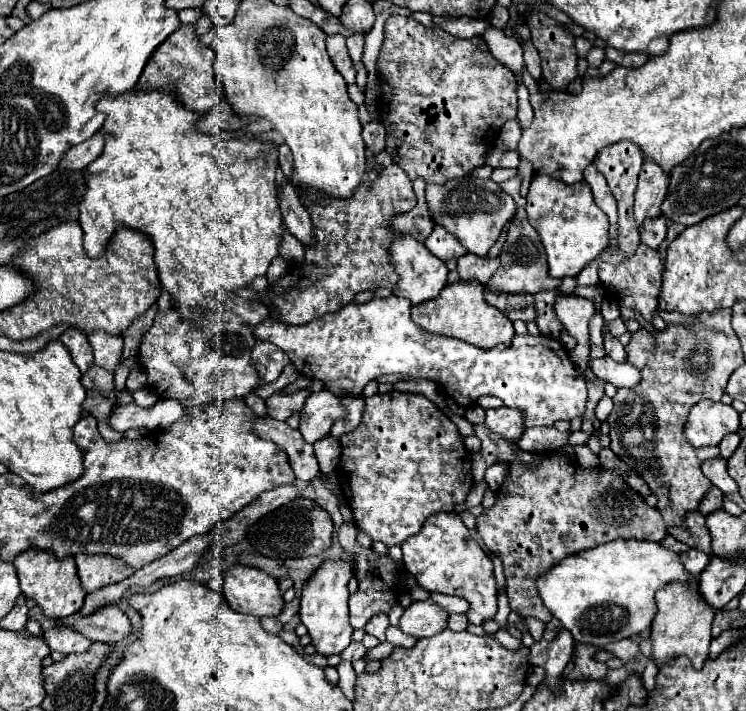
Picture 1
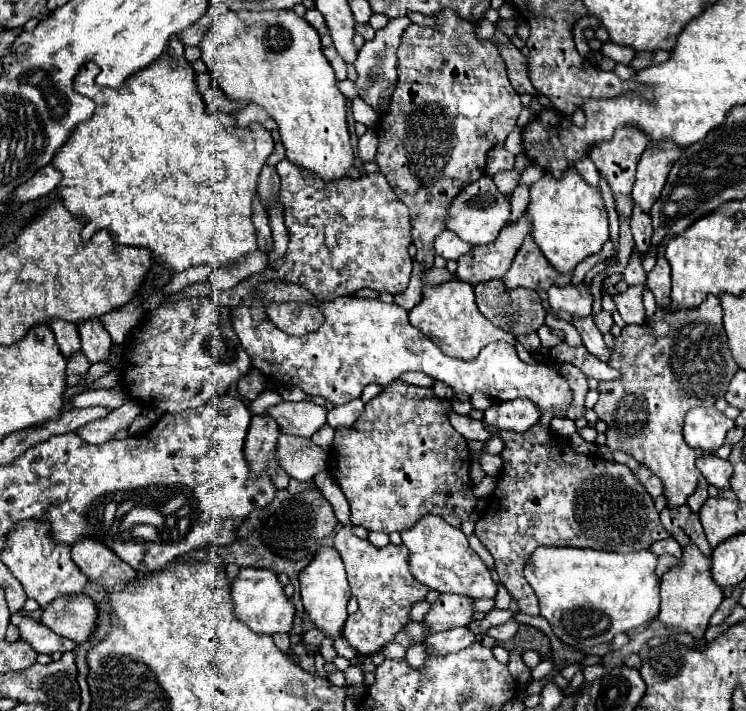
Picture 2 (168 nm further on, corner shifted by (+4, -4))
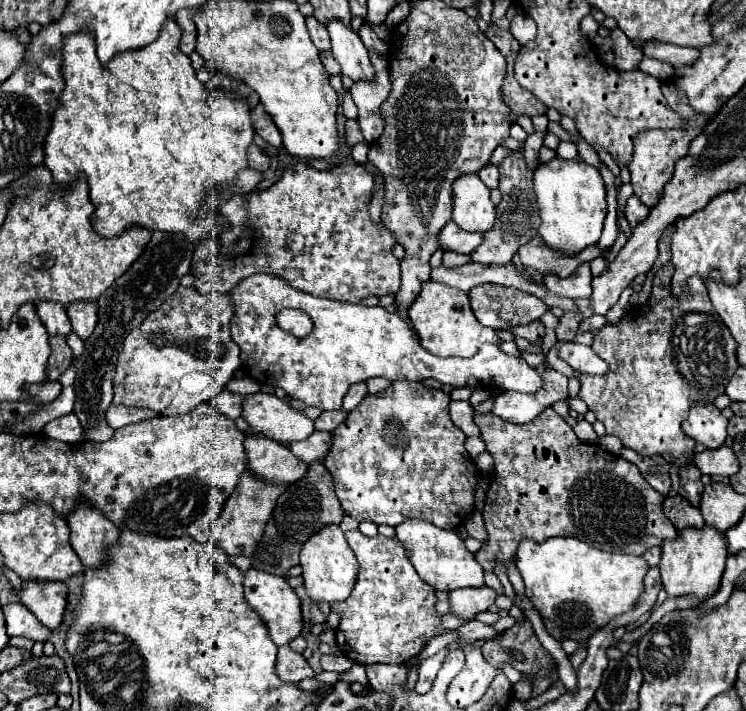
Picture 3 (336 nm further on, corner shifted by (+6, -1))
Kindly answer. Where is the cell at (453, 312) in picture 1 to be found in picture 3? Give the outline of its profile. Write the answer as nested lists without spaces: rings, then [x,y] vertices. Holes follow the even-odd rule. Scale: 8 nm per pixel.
[[[436,281],[422,283],[422,291],[412,303],[408,317],[420,335],[422,347],[438,357],[474,357],[484,343],[500,343],[496,331],[478,323],[464,291]]]

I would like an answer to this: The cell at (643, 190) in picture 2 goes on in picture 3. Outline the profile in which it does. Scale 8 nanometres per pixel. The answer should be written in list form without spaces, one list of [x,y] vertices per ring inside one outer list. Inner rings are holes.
[[[666,79],[662,81],[662,93],[666,97],[666,101],[670,103],[670,107],[688,117],[688,127],[686,131],[680,131],[680,129],[668,129],[668,131],[662,131],[662,129],[646,129],[646,131],[640,131],[638,137],[634,139],[634,153],[632,153],[632,159],[628,163],[628,171],[630,171],[630,177],[632,177],[632,187],[634,187],[634,195],[646,205],[646,207],[654,207],[662,193],[664,193],[664,185],[670,181],[670,177],[674,175],[674,165],[678,159],[686,157],[688,153],[688,147],[690,147],[690,141],[702,133],[702,129],[706,127],[706,123],[710,123],[710,119],[714,119],[714,115],[700,115],[696,113],[694,109],[690,109],[688,105],[688,99],[686,95],[676,89],[672,85],[672,79]]]

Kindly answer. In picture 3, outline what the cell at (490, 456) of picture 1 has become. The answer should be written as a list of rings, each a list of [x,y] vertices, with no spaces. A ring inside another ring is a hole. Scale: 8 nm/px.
[[[452,401],[450,403],[450,417],[458,429],[466,435],[478,435],[478,427],[474,425],[474,409],[468,401]]]

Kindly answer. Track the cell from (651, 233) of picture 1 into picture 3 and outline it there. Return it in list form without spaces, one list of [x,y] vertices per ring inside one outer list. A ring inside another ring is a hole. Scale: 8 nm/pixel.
[[[632,195],[626,201],[626,209],[624,211],[626,211],[626,219],[628,219],[630,227],[636,227],[638,223],[642,223],[648,217],[648,213],[650,213],[650,209],[646,205],[642,205],[642,201],[636,195]]]

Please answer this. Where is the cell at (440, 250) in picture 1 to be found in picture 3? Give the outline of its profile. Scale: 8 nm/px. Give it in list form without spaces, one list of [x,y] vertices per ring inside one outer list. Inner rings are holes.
[[[448,221],[438,239],[442,249],[470,255],[482,243],[482,233],[466,233],[454,221]]]

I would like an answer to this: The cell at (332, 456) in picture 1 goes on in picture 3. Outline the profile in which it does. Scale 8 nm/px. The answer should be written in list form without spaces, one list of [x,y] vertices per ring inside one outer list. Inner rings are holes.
[[[322,411],[322,415],[314,421],[318,431],[334,431],[344,419],[346,419],[346,411]]]

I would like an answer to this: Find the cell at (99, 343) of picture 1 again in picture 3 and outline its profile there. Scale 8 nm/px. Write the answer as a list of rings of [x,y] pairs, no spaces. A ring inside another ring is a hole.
[[[76,301],[68,305],[68,317],[72,321],[72,331],[80,337],[86,339],[94,331],[94,325],[98,321],[98,309],[96,303],[90,301]]]

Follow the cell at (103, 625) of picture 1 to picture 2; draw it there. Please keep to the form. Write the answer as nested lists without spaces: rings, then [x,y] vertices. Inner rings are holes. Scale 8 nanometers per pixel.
[[[86,594],[76,598],[56,598],[48,608],[44,608],[42,624],[68,640],[78,644],[86,642],[98,626],[96,602]]]

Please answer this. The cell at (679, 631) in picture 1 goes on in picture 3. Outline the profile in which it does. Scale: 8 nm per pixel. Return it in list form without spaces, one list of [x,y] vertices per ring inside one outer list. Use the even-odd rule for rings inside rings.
[[[704,525],[700,529],[688,527],[678,531],[676,539],[662,541],[662,559],[658,567],[660,567],[664,589],[672,597],[678,595],[696,595],[700,599],[712,597],[720,587],[726,557],[728,557],[726,537],[712,525]]]

